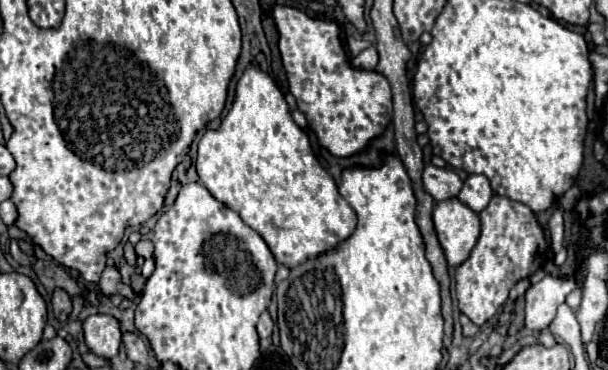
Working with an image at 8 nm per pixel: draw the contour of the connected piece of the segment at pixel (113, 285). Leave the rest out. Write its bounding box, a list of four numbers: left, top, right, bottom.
[99,267,135,299]

